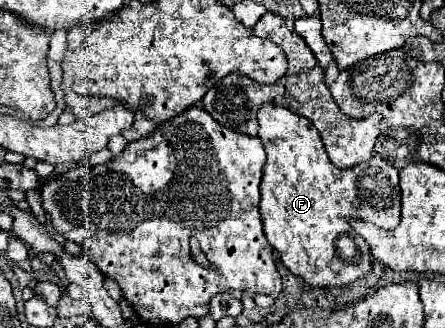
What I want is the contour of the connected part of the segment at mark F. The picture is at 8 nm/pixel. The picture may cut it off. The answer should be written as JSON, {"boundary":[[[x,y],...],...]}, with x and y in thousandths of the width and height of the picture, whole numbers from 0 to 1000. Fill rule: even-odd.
{"boundary":[[[620,317],[584,323],[580,378],[580,421],[598,451],[584,646],[607,750],[629,768],[629,793],[656,835],[710,878],[751,878],[818,841],[831,823],[831,762],[818,726],[791,707],[782,671],[818,665],[854,677],[858,695],[890,695],[899,677],[894,518],[854,476],[782,518],[755,512],[701,372]]]}

